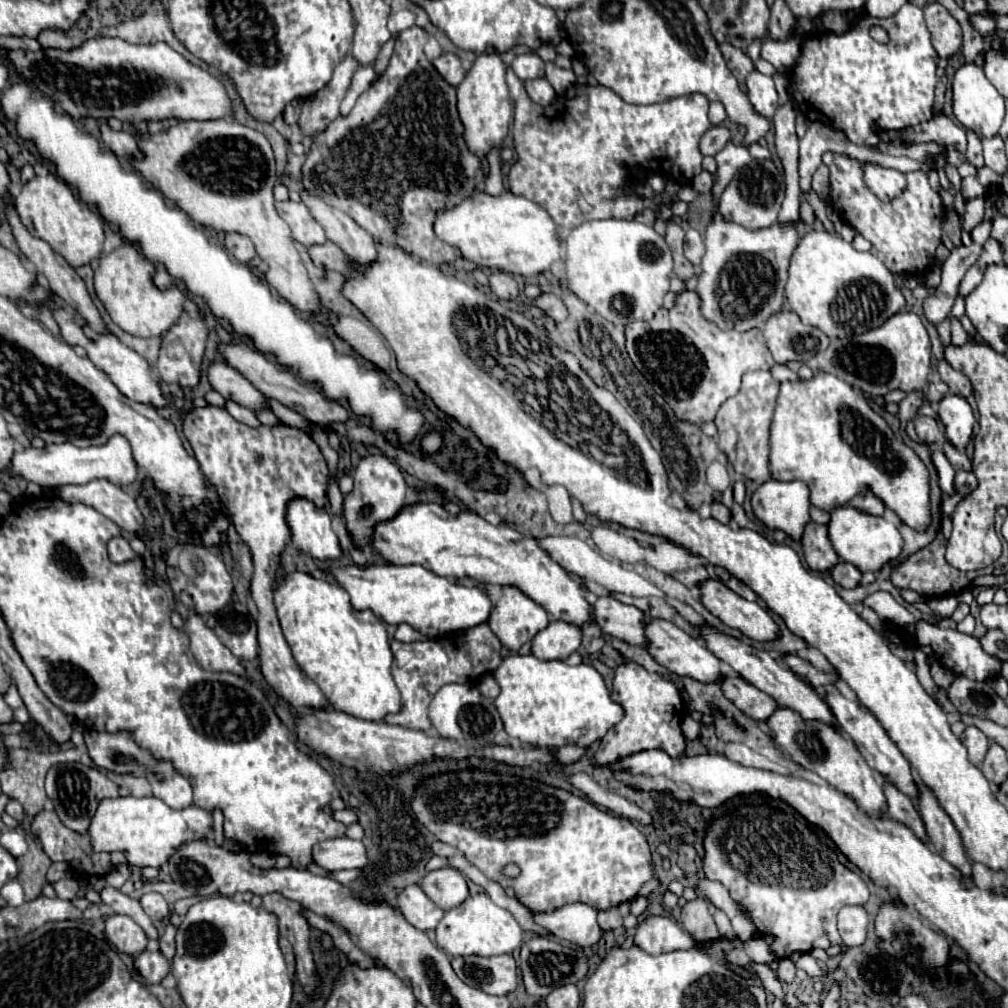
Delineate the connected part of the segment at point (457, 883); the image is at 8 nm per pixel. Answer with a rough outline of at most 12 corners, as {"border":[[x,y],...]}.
{"border":[[454,867],[426,873],[420,887],[440,909],[468,897],[466,877]]}

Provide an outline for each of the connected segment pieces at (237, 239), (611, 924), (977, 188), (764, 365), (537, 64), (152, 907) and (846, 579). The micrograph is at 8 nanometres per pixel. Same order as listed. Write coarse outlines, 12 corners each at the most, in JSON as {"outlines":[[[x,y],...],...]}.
{"outlines":[[[228,233],[224,245],[240,263],[256,257],[252,241]],[[618,907],[600,911],[598,921],[604,931],[622,927]],[[964,177],[960,191],[964,201],[982,197],[982,187],[976,177]],[[684,291],[626,325],[626,351],[674,415],[712,421],[748,371],[758,329],[722,331]],[[536,53],[518,55],[512,69],[522,81],[544,77]],[[146,893],[140,899],[144,911],[160,921],[170,915],[160,893]],[[838,563],[832,573],[834,583],[854,589],[862,573],[854,565]]]}

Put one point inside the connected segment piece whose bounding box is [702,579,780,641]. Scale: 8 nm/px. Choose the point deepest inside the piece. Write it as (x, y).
(756, 623)

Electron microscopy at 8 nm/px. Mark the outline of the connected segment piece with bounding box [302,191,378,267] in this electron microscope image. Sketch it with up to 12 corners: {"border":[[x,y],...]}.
{"border":[[302,191],[302,201],[360,267],[378,257],[378,241],[344,211]]}

